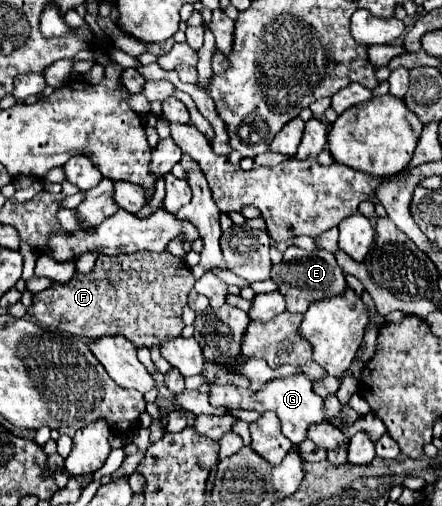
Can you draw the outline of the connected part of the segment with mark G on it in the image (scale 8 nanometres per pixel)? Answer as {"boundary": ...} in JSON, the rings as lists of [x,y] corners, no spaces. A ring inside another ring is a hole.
{"boundary":[[[303,374],[273,380],[271,384],[267,384],[267,388],[261,388],[259,392],[249,392],[235,386],[211,386],[211,404],[225,404],[229,408],[245,408],[245,410],[259,410],[259,412],[273,410],[281,420],[283,434],[293,444],[299,444],[307,438],[309,426],[325,420],[325,406],[323,406],[325,402],[321,396],[313,392],[311,380],[305,378]]]}

